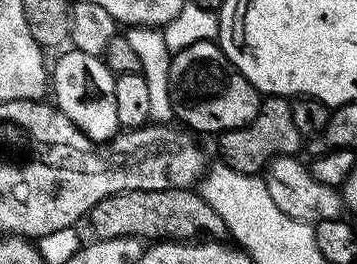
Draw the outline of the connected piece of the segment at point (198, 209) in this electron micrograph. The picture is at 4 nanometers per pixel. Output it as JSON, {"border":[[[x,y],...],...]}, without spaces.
{"border":[[[171,186],[167,191],[122,191],[119,195],[101,199],[90,208],[88,220],[94,226],[94,235],[98,239],[137,236],[150,239],[148,241],[158,241],[163,237],[172,241],[190,241],[195,237],[222,237],[222,234],[227,234],[227,220],[194,193],[190,189]]]}

